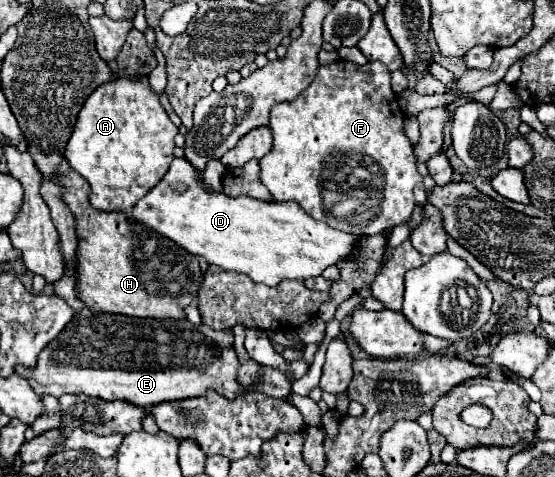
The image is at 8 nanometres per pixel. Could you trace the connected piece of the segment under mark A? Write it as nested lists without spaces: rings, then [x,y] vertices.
[[[124,77],[104,83],[94,89],[78,113],[74,133],[66,145],[66,161],[74,171],[78,171],[92,187],[90,203],[102,211],[122,211],[130,213],[140,197],[144,197],[168,171],[174,159],[174,137],[178,127],[170,121],[158,95],[152,91],[148,77]]]

